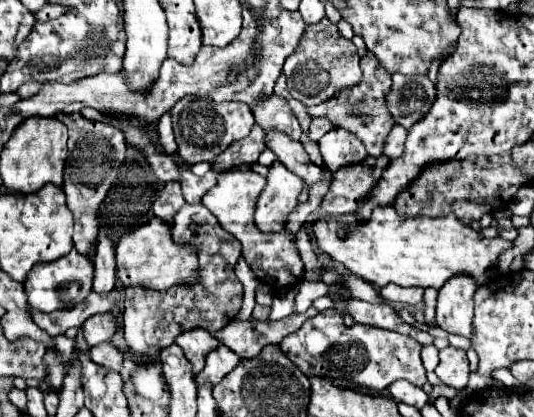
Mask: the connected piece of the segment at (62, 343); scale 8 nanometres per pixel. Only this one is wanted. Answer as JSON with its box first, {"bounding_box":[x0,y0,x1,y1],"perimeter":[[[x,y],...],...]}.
{"bounding_box":[55,336,73,364],"perimeter":[[[57,336],[55,338],[55,348],[59,350],[61,358],[65,358],[65,364],[69,364],[69,354],[73,352],[73,340],[69,340],[65,336]]]}

